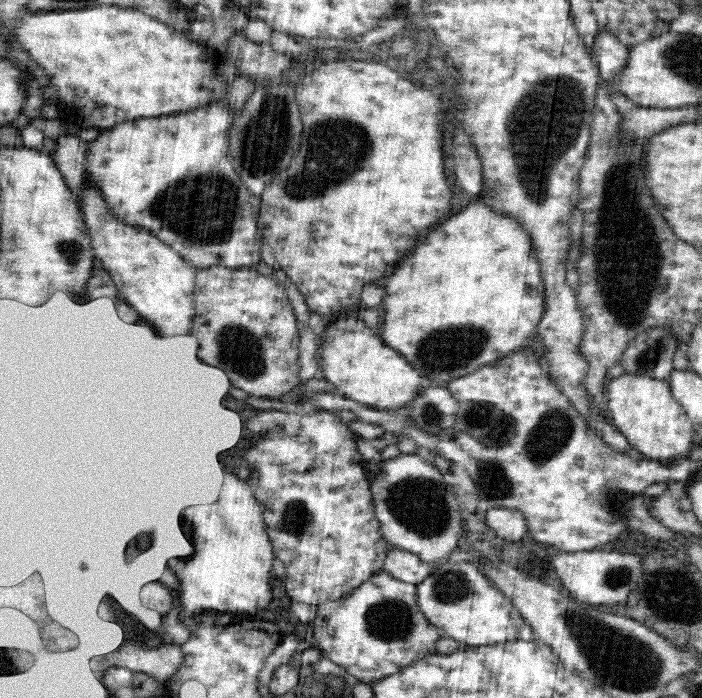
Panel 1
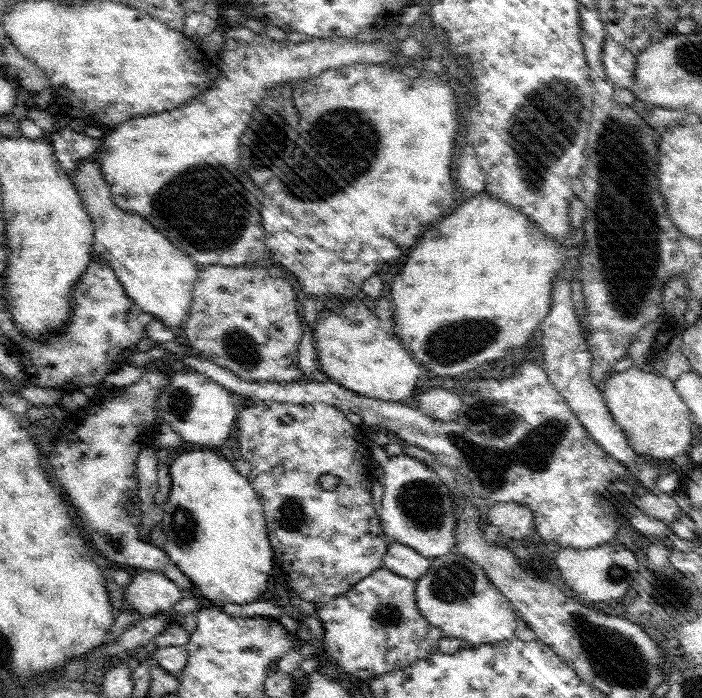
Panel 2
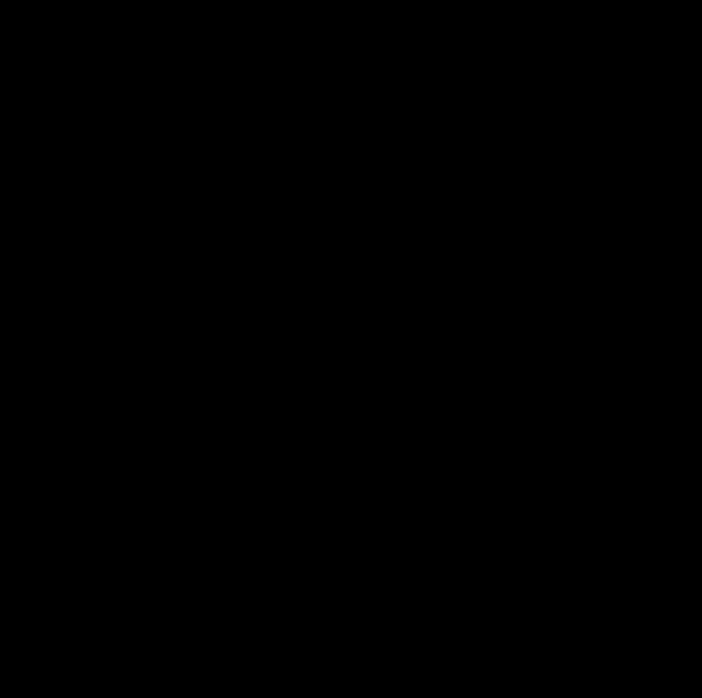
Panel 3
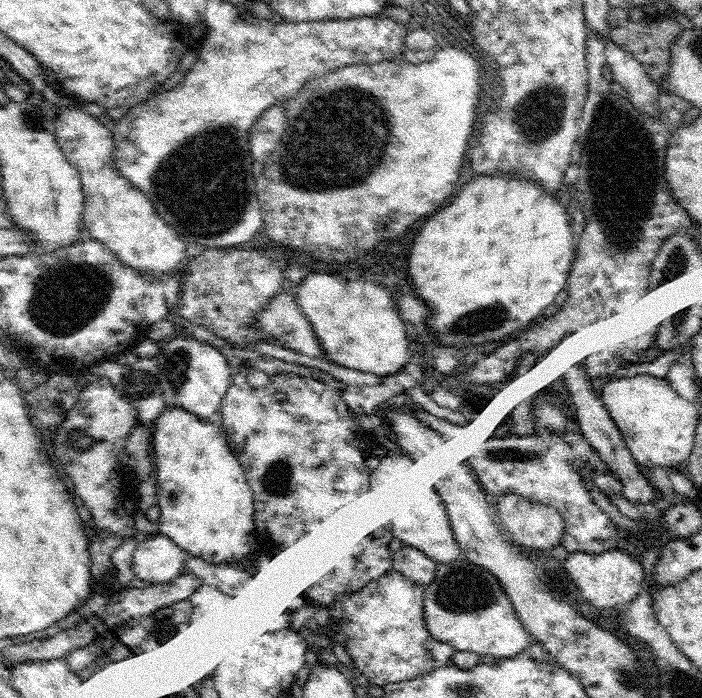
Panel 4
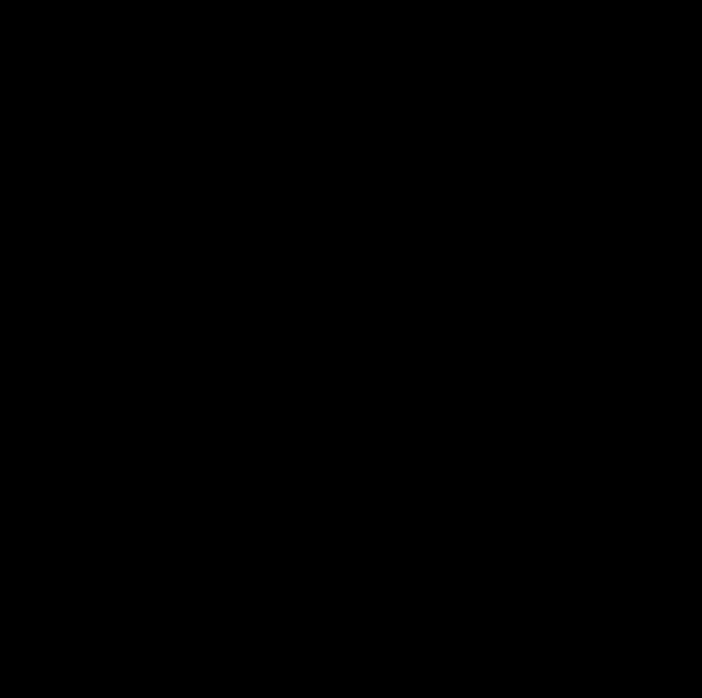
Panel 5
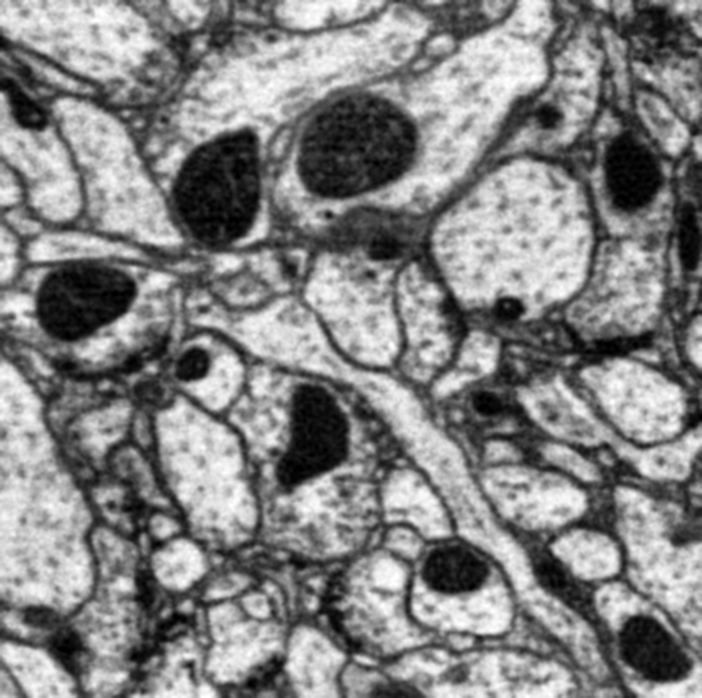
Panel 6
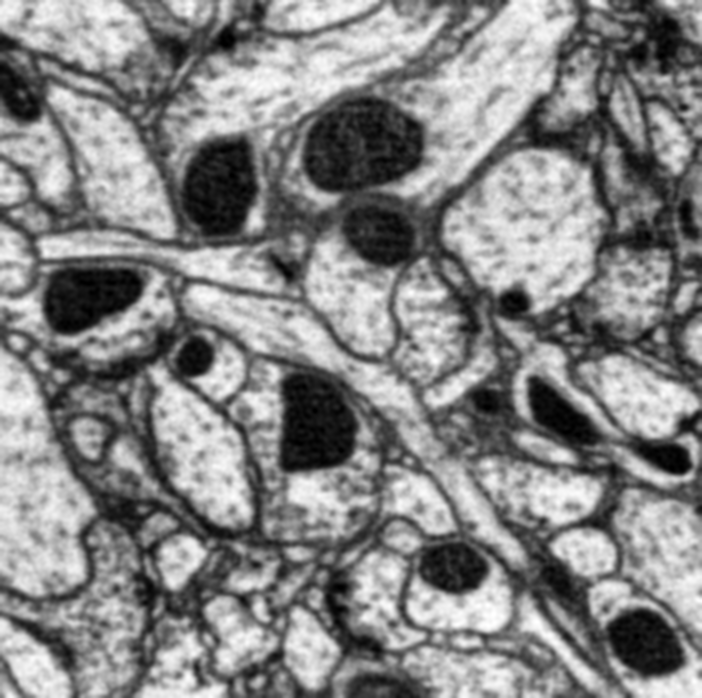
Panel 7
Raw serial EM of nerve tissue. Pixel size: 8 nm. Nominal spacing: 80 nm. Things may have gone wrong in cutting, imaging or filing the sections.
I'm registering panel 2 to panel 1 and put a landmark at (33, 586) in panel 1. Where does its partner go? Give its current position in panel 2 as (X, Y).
(33, 586)

